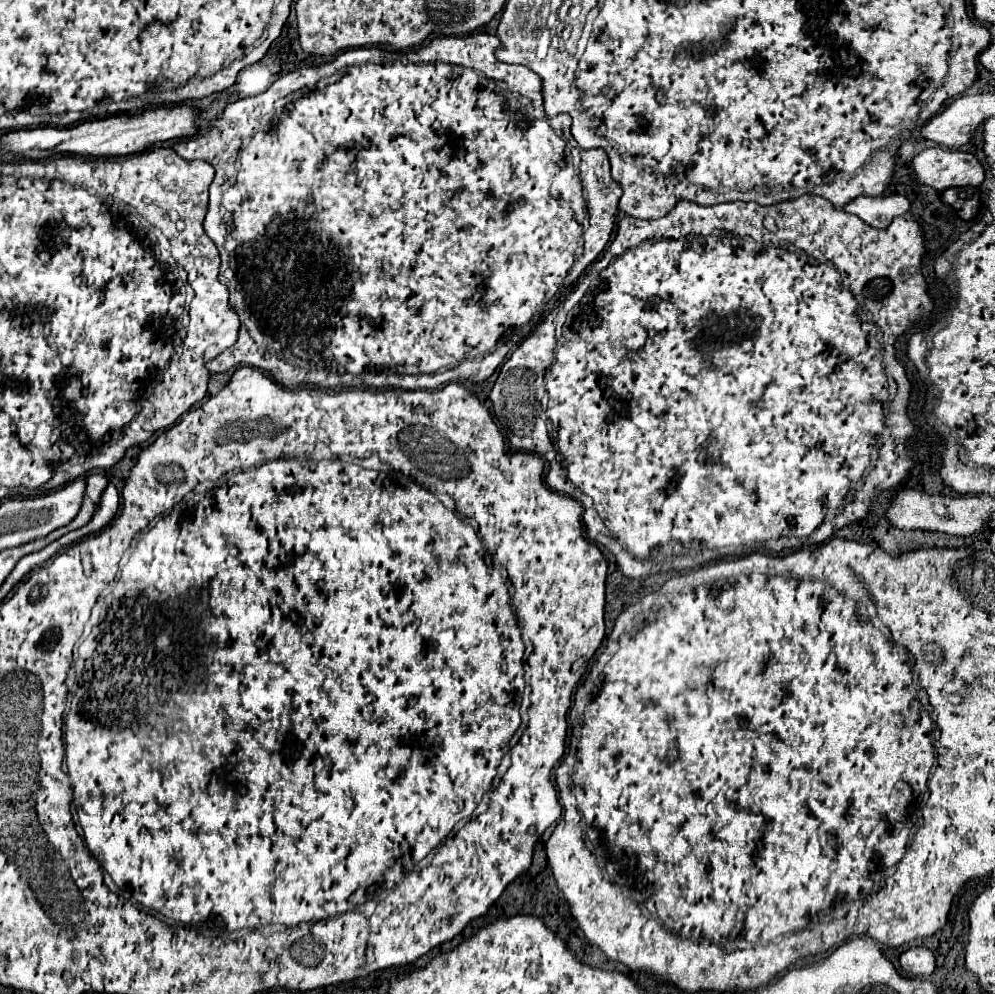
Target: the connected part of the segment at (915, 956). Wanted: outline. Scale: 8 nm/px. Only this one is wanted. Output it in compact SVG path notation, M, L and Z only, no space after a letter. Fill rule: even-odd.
M910 948L900 956L900 966L914 976L930 976L936 968L936 960L928 948Z

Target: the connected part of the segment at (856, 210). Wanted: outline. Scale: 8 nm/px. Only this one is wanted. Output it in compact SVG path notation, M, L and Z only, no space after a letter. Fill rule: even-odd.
M858 196L852 202L848 202L844 212L858 216L862 222L866 222L872 228L886 228L892 218L904 216L910 210L910 202L904 196L878 196L878 198L868 198L868 196Z

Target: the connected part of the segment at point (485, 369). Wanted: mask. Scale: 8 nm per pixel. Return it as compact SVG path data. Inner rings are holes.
M480 32L470 36L440 36L416 50L398 50L406 54L408 60L414 60L412 63L402 62L402 58L398 58L398 52L382 48L346 50L344 54L328 62L328 66L324 66L326 76L322 70L322 74L314 78L314 66L290 72L278 78L266 92L228 104L226 112L216 122L212 122L204 134L182 140L174 146L178 156L182 156L184 160L206 160L216 168L216 180L210 186L210 206L204 220L206 234L214 242L226 242L224 248L228 257L232 251L239 256L242 246L243 254L248 249L248 260L222 264L220 278L230 290L230 304L240 318L240 330L238 342L208 364L210 372L226 372L230 368L246 364L266 370L274 376L275 381L286 388L296 388L298 384L312 382L314 386L322 386L328 390L358 386L436 390L454 380L482 382L494 374L494 370L504 362L506 354L510 352L510 346L498 346L498 338L518 338L518 342L522 342L532 332L528 322L536 321L538 324L541 315L559 300L561 291L576 283L586 266L590 266L600 256L600 252L610 242L618 216L618 198L622 196L622 186L610 176L608 156L602 148L582 150L578 147L569 155L566 154L566 141L572 136L570 118L560 116L562 129L561 124L548 124L549 117L545 114L541 93L541 79L525 66L498 62L494 58L496 48L498 38ZM280 88L286 88L286 94L282 94L282 98ZM516 92L524 95L528 102ZM338 274L350 274L346 288L338 288ZM370 376L378 376L380 382L370 382Z

